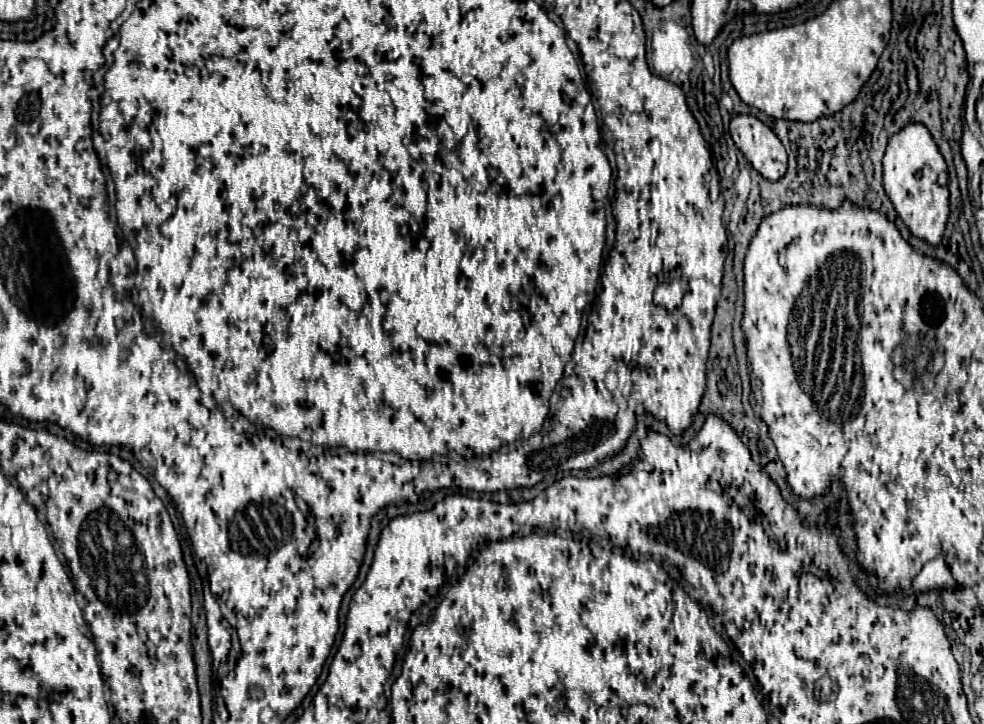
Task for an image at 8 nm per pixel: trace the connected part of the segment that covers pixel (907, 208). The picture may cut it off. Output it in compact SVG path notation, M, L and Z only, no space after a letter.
M910 124L894 134L884 154L884 190L894 204L896 214L912 232L912 236L938 246L948 220L948 188L936 184L938 174L946 170L944 158L940 156L930 132L922 124Z

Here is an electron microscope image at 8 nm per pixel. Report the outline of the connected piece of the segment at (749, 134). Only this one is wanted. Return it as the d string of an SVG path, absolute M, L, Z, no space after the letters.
M738 114L730 120L734 144L746 160L768 180L778 180L786 174L786 150L778 136L754 116Z

